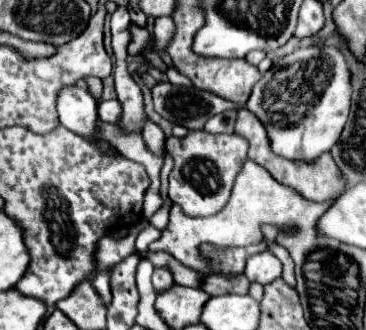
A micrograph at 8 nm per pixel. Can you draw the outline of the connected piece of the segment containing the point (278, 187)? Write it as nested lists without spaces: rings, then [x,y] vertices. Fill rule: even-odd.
[[[248,160],[234,180],[230,200],[218,214],[194,218],[194,216],[186,216],[182,212],[182,208],[178,208],[174,204],[170,210],[170,222],[168,222],[166,230],[162,230],[160,240],[152,242],[148,250],[150,252],[158,252],[158,250],[168,252],[176,260],[180,260],[184,266],[188,266],[196,272],[202,272],[202,274],[212,274],[214,272],[212,260],[202,256],[202,250],[200,250],[202,244],[210,244],[218,250],[258,244],[264,238],[261,224],[266,222],[266,224],[293,230],[293,233],[288,235],[280,233],[276,238],[277,243],[286,248],[290,254],[290,248],[294,248],[294,244],[298,244],[298,240],[302,240],[302,228],[306,228],[306,224],[310,224],[310,220],[314,220],[314,234],[316,234],[318,220],[330,208],[330,204],[334,204],[334,200],[320,203],[307,201],[302,196],[298,196],[296,192],[292,192],[290,188],[284,188],[282,184],[278,184],[262,166]],[[306,216],[310,216],[310,220],[306,220]]]

